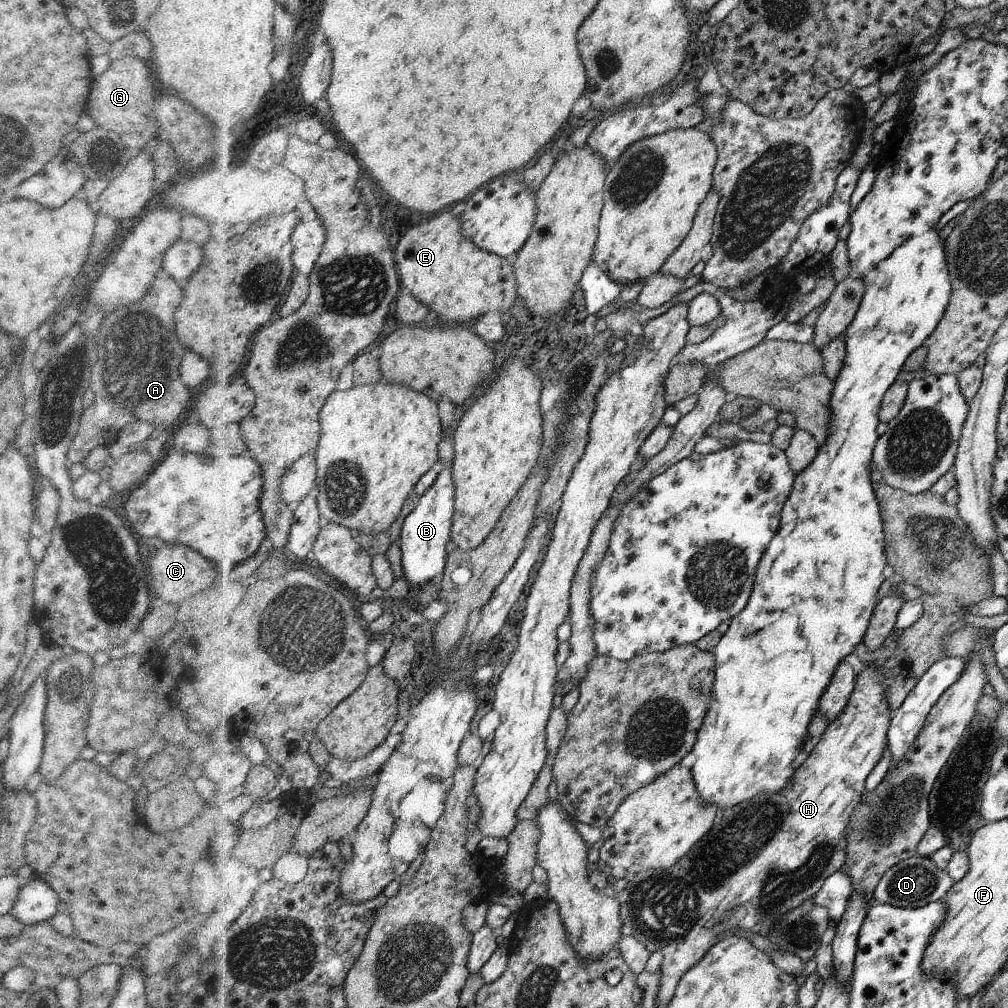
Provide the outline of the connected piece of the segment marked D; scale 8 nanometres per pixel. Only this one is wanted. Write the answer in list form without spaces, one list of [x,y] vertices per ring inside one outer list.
[[[916,854],[887,870],[876,885],[873,895],[876,903],[894,905],[895,907],[918,908],[940,901],[954,883],[945,870],[940,870],[934,864],[931,857],[921,857]]]

